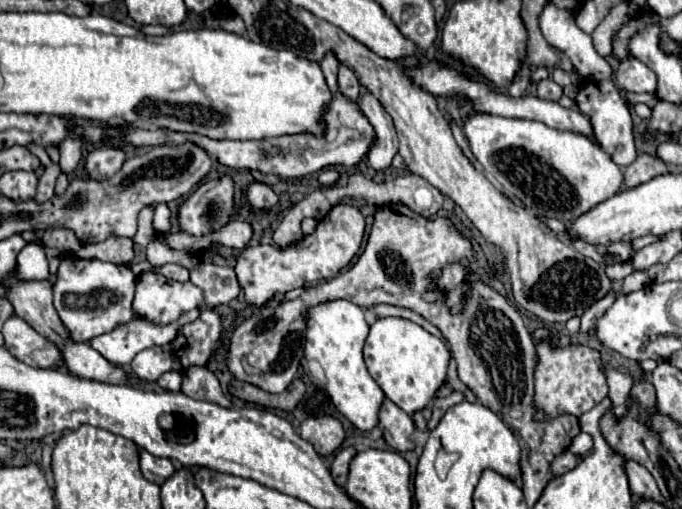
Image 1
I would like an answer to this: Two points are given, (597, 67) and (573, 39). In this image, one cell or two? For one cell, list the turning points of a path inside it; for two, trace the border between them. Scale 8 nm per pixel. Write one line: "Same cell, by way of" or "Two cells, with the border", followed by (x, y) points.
Same cell, by way of (585, 53)

